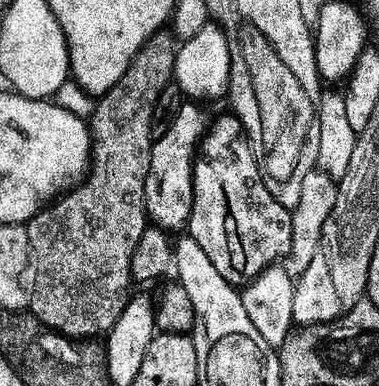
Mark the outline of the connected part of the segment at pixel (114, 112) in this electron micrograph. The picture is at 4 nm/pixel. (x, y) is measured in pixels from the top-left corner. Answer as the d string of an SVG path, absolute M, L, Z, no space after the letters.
M163 30L156 33L156 35L138 51L136 58L128 66L124 78L120 78L120 82L116 82L116 86L112 86L112 90L97 101L94 114L89 117L88 127L90 130L90 139L92 141L92 151L90 154L90 167L86 179L73 190L53 201L49 206L43 207L42 211L39 212L29 224L25 225L28 230L30 245L32 246L34 269L36 270L36 286L34 287L34 293L32 294L32 302L30 303L29 311L32 313L33 319L37 320L38 323L43 324L49 331L58 332L61 336L67 336L69 340L75 342L94 342L99 338L108 337L116 324L120 322L120 316L124 314L125 308L129 306L129 302L132 299L132 292L130 292L130 286L132 287L133 281L132 258L148 227L148 217L146 214L146 183L148 182L148 170L150 169L150 163L152 162L152 150L154 149L154 142L156 139L154 135L154 128L156 125L154 111L166 88L175 83L174 67L176 66L179 49L173 31Z

